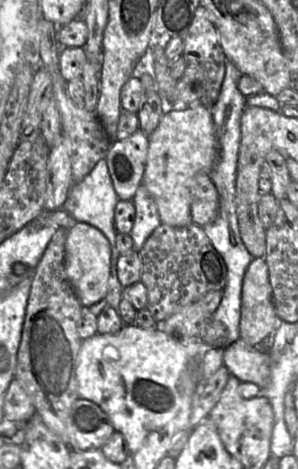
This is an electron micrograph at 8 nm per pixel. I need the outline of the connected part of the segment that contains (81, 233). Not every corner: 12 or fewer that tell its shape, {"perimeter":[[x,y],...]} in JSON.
{"perimeter":[[96,227],[67,231],[65,271],[82,306],[107,296],[111,248]]}

